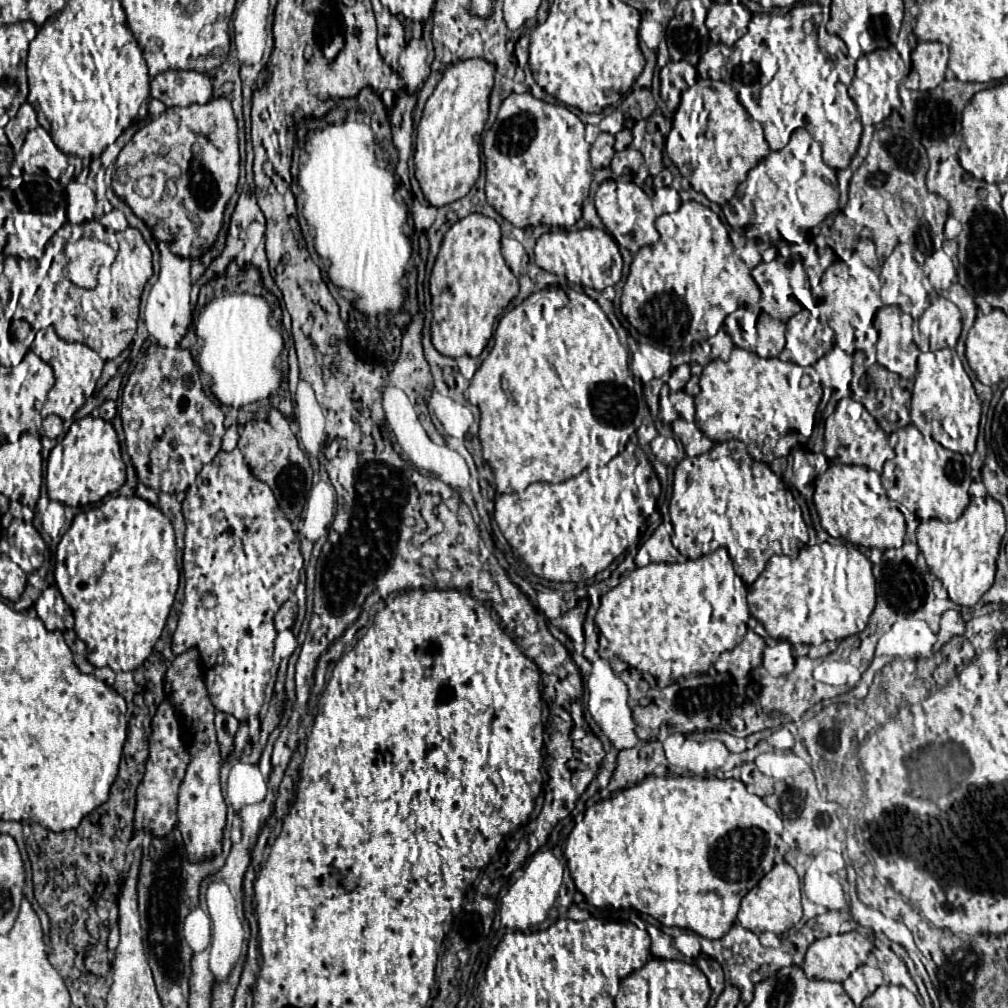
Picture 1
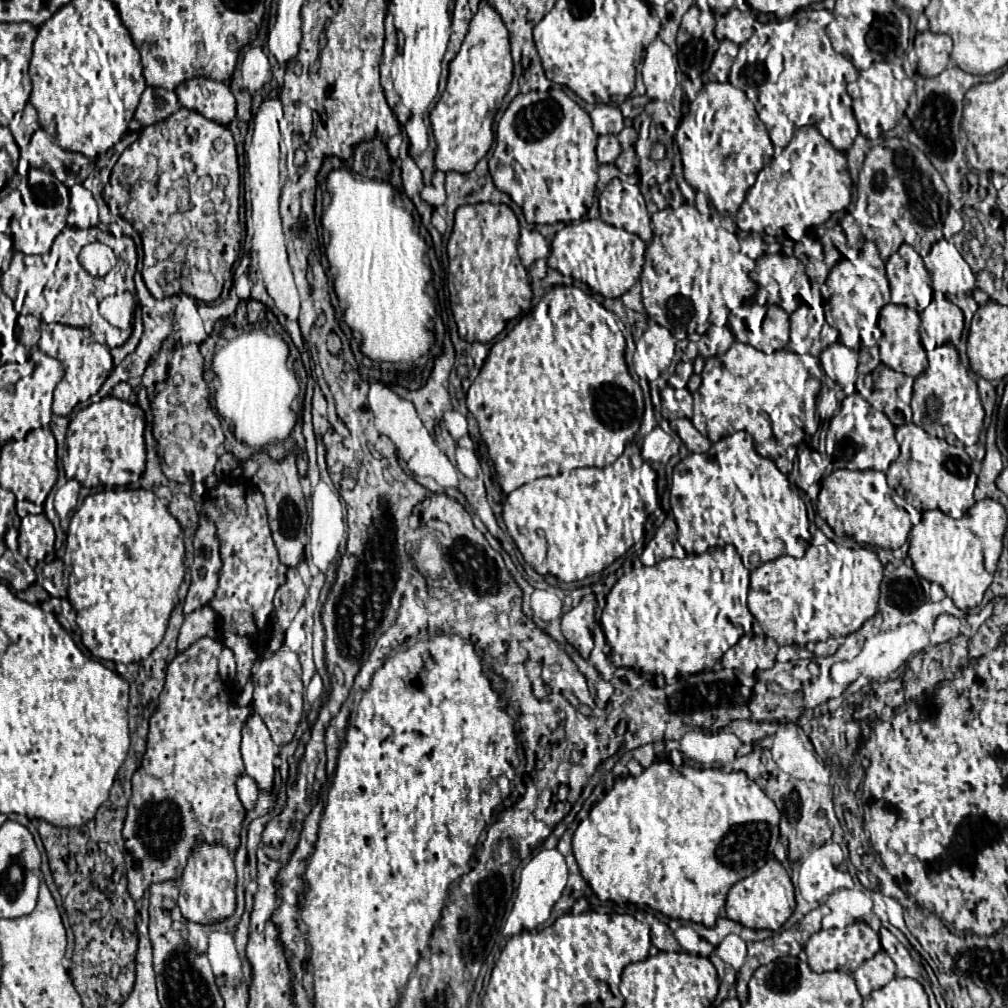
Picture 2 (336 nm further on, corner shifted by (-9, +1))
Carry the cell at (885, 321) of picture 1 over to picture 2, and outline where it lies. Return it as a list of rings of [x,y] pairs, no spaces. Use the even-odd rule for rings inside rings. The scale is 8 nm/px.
[[[890,291],[890,294],[891,303],[888,303],[880,311],[880,317],[878,317],[878,327],[882,331],[880,359],[882,359],[884,365],[888,365],[894,371],[906,373],[910,377],[918,377],[926,369],[926,351],[924,351],[924,347],[920,343],[920,331],[918,331],[918,327],[920,327],[920,315],[916,311],[912,311],[912,309],[916,310],[916,303],[912,303],[914,307],[892,303],[892,291]]]

